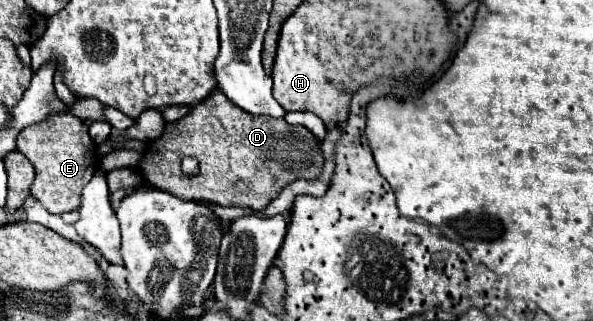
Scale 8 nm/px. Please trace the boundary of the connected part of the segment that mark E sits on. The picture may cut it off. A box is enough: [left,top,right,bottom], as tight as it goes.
[17,112,99,214]

